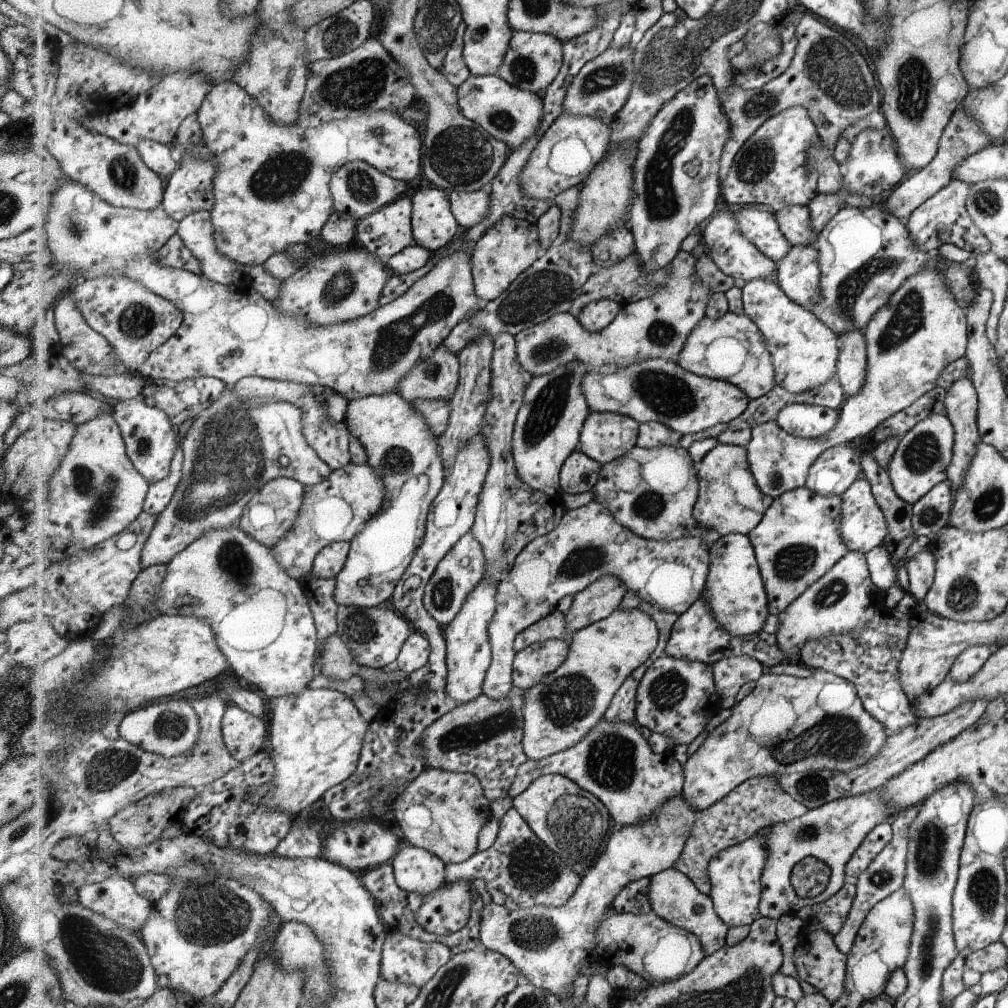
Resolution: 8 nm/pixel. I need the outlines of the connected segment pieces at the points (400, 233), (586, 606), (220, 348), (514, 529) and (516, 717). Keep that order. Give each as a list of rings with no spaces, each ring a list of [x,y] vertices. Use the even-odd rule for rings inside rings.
[[[401,197],[399,200],[384,206],[381,210],[360,218],[356,230],[354,244],[373,253],[384,263],[405,250],[408,246],[415,245],[414,231],[412,228],[412,215],[414,214],[414,202],[411,198]]]
[[[605,574],[603,578],[575,595],[571,610],[566,614],[569,634],[564,639],[572,643],[574,634],[579,630],[609,618],[619,608],[628,590],[619,578],[613,574]]]
[[[67,177],[67,186],[59,190],[50,210],[49,224],[37,223],[39,236],[48,235],[53,262],[73,264],[87,279],[99,276],[119,276],[133,282],[139,280],[147,290],[175,302],[183,311],[184,323],[174,337],[152,353],[141,368],[141,374],[151,379],[171,379],[179,382],[199,377],[220,378],[230,387],[245,377],[263,377],[309,386],[320,384],[342,395],[348,402],[368,396],[400,394],[401,380],[415,364],[433,356],[453,329],[465,318],[483,308],[484,301],[477,296],[474,285],[472,256],[463,242],[457,241],[455,252],[445,256],[427,276],[418,280],[401,298],[382,305],[363,318],[341,322],[335,326],[311,326],[307,318],[285,316],[270,300],[252,287],[241,289],[234,285],[213,282],[206,276],[163,266],[158,252],[178,233],[179,222],[158,206],[153,210],[129,209],[105,202],[85,184]]]
[[[509,332],[497,334],[494,341],[493,360],[491,360],[491,392],[489,392],[489,404],[485,410],[486,423],[482,426],[482,433],[485,435],[487,442],[487,450],[491,452],[491,466],[487,480],[483,487],[481,497],[479,499],[474,528],[472,529],[475,538],[481,542],[484,553],[486,554],[486,580],[489,582],[500,583],[509,570],[513,568],[516,558],[526,548],[529,542],[533,542],[535,538],[539,538],[545,534],[553,532],[555,528],[561,524],[562,518],[567,511],[566,505],[560,495],[553,496],[545,494],[543,491],[535,491],[531,489],[526,482],[519,476],[514,459],[514,446],[512,441],[514,438],[514,428],[518,412],[525,402],[525,394],[533,375],[529,374],[521,362],[517,360],[517,343],[516,336]]]
[[[514,687],[511,694],[503,700],[493,700],[483,693],[479,698],[457,704],[456,707],[445,713],[437,722],[433,722],[423,732],[423,750],[425,750],[425,766],[429,768],[445,769],[460,773],[471,773],[480,778],[485,794],[492,800],[505,799],[510,794],[511,786],[519,774],[519,768],[528,761],[527,753],[523,748],[525,728],[525,691]]]

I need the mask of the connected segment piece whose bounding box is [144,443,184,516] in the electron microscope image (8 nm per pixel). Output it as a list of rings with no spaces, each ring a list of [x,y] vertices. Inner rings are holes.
[[[181,443],[179,446],[180,449],[176,453],[174,461],[172,462],[169,476],[167,476],[165,480],[161,480],[161,482],[151,483],[144,511],[153,514],[153,516],[159,516],[167,506],[171,504],[175,492],[177,492],[179,484],[181,484],[183,476],[184,449]]]

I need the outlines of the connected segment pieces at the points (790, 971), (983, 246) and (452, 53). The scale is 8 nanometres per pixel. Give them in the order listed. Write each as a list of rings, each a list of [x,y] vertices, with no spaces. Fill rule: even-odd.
[[[787,915],[779,918],[777,924],[778,939],[783,950],[783,964],[779,968],[781,974],[791,976],[799,980],[797,966],[795,966],[795,950],[804,931],[804,922],[800,916]]]
[[[952,178],[941,190],[933,194],[933,197],[922,202],[904,220],[906,230],[910,234],[911,243],[915,248],[921,250],[921,252],[926,252],[939,248],[941,244],[954,244],[957,248],[975,253],[975,255],[989,251],[989,242],[975,228],[964,207],[964,200],[969,185],[963,180]]]
[[[462,21],[459,25],[456,40],[452,44],[445,62],[443,62],[443,68],[440,70],[441,74],[457,88],[465,84],[472,75],[464,59],[464,34],[466,26],[465,21]]]

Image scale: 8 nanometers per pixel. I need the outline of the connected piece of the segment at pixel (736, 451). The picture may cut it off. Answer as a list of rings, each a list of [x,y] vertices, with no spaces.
[[[718,444],[711,449],[698,464],[700,494],[695,505],[694,515],[701,528],[715,530],[721,536],[731,533],[748,535],[766,516],[774,504],[774,498],[765,494],[751,472],[747,447]]]

